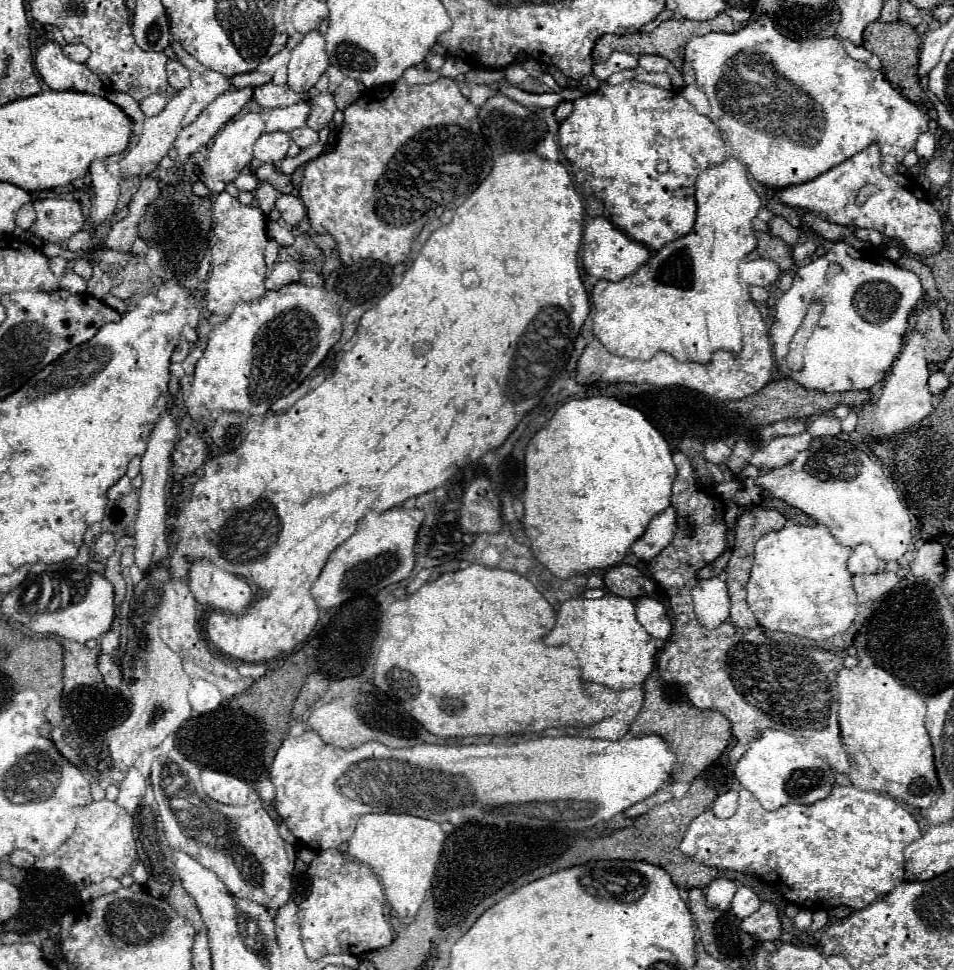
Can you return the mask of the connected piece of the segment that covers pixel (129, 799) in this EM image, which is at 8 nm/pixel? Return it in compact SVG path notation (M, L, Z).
M131 768L131 770L127 772L127 778L121 782L119 788L121 788L121 794L119 794L117 802L119 802L125 810L133 812L133 810L139 806L143 794L145 794L145 790L147 790L147 780L145 780L145 776L143 776L137 768Z

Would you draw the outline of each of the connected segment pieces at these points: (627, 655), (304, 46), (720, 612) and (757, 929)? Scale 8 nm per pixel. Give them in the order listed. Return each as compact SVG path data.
M605 594L603 598L597 598L597 600L587 600L587 598L571 598L571 600L567 600L567 602L559 608L559 612L557 612L557 626L551 630L551 634L545 638L545 642L547 642L549 646L563 646L563 644L567 644L568 648L573 648L573 652L575 652L575 656L577 656L577 660L579 660L579 670L581 670L581 674L583 674L585 680L593 680L593 682L599 682L599 684L605 684L605 686L611 686L611 688L617 688L617 690L641 686L641 684L645 682L645 678L649 676L649 672L652 672L658 653L657 640L655 640L653 636L649 636L649 634L643 630L643 626L639 624L639 620L637 620L637 606L635 606L635 602L633 602L633 600L625 600L625 598L621 598L621 596L613 596L613 594Z
M319 30L303 36L303 40L291 50L289 60L289 86L293 90L311 90L317 78L329 68L329 56L325 38Z
M721 578L699 580L693 588L693 602L697 618L705 628L715 628L729 618L729 598Z
M763 902L757 912L753 912L749 918L741 922L741 928L749 932L753 938L759 938L763 942L779 940L783 932L779 912L773 902Z

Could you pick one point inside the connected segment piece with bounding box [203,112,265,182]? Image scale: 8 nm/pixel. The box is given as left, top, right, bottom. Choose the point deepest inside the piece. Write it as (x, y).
(232, 149)

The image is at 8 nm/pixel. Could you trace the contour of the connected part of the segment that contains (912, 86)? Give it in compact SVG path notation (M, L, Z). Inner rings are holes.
M897 20L897 22L891 22L891 24L883 24L883 22L871 22L865 30L865 36L863 36L863 46L877 54L883 62L883 72L885 76L889 78L889 82L905 96L909 98L911 102L919 102L923 98L923 88L919 84L919 72L917 72L917 66L919 66L919 48L921 48L921 36L917 34L917 30L903 22L903 20Z

